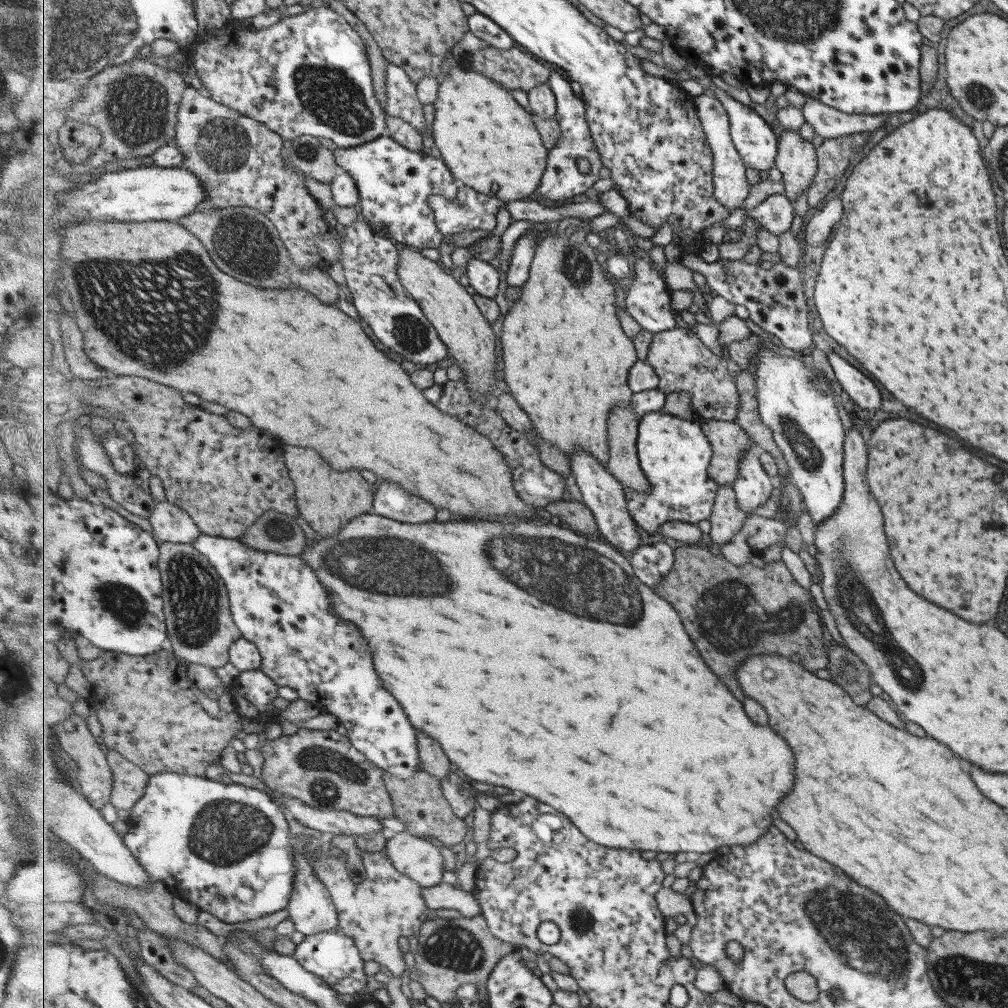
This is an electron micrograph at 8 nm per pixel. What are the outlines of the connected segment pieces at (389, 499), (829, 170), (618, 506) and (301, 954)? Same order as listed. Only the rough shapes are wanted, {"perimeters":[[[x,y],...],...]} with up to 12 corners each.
{"perimeters":[[[383,482],[375,512],[401,522],[431,522],[437,508],[397,482]],[[869,132],[823,139],[806,194],[814,207],[843,176]],[[595,456],[570,462],[601,536],[622,552],[641,546],[623,484]],[[341,930],[306,936],[294,958],[341,995],[368,1001],[355,942]]]}

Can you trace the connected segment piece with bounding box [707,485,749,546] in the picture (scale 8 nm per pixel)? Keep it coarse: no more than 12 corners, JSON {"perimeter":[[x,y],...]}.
{"perimeter":[[720,486],[707,540],[725,546],[748,518],[732,486]]}

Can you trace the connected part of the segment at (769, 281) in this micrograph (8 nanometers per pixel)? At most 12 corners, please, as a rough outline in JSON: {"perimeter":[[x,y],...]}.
{"perimeter":[[682,253],[712,292],[804,352],[812,343],[802,271]]}

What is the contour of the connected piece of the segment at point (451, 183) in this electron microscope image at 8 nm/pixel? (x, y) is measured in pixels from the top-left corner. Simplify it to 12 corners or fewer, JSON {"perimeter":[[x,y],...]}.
{"perimeter":[[388,133],[337,146],[361,212],[404,246],[441,249],[428,200],[461,187],[442,156]]}

